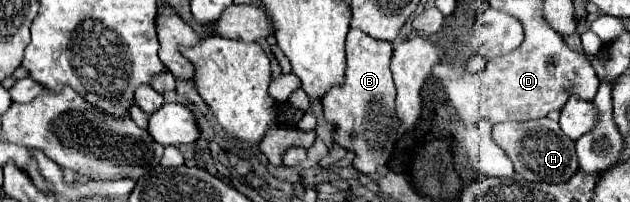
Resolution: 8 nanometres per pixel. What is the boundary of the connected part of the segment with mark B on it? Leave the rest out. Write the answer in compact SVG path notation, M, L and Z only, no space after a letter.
M351 29L347 37L347 71L341 85L333 85L325 97L323 113L329 123L333 123L333 139L337 145L355 151L353 167L365 175L375 173L389 159L393 139L399 129L395 115L395 83L389 71L393 45L387 41L377 41L359 29Z

